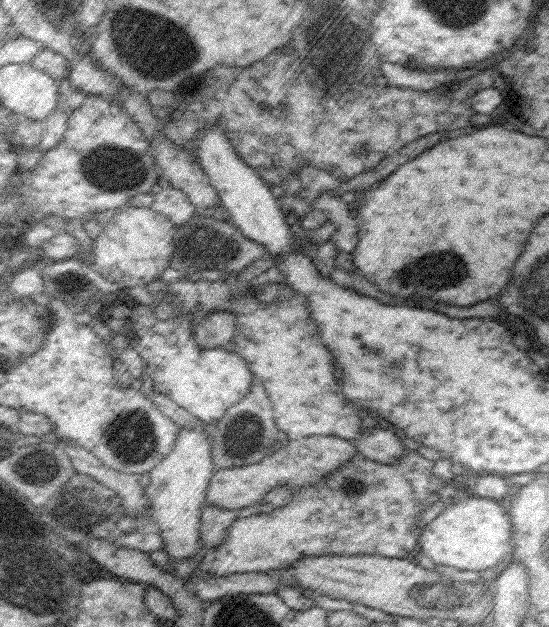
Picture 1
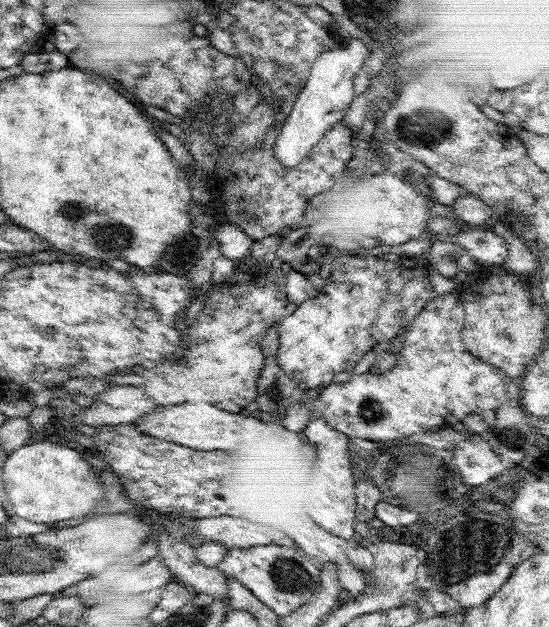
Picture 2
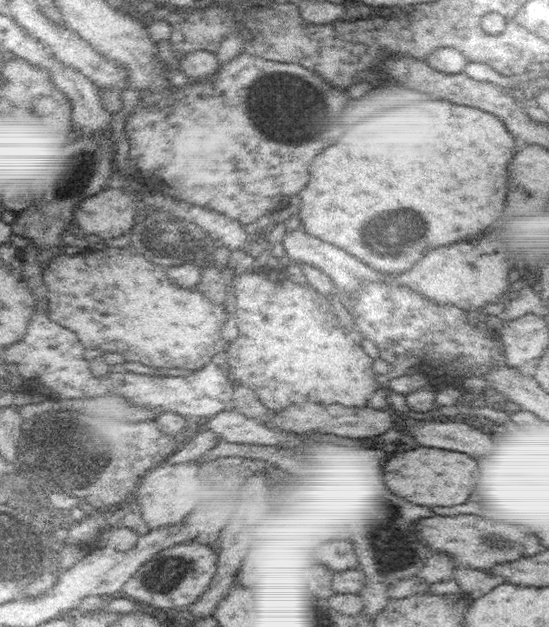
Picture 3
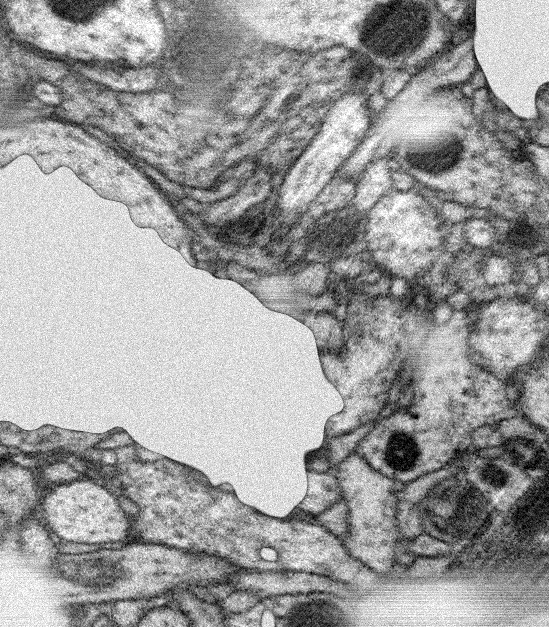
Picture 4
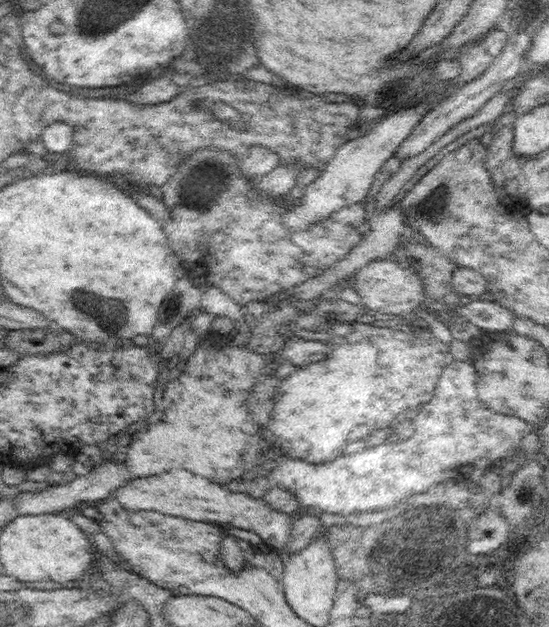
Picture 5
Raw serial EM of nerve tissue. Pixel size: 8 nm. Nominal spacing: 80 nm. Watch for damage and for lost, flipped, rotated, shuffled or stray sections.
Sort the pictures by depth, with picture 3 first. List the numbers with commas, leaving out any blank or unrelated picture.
3, 5, 2, 4, 1

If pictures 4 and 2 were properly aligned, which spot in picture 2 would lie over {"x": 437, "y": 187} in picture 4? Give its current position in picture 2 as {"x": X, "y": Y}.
{"x": 423, "y": 166}

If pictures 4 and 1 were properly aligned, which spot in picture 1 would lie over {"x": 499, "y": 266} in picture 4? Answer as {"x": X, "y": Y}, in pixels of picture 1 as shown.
{"x": 35, "y": 274}

